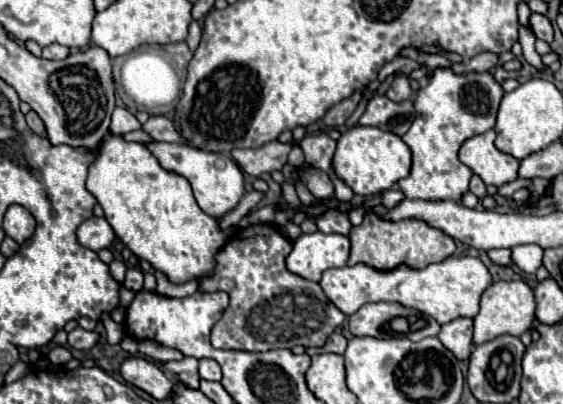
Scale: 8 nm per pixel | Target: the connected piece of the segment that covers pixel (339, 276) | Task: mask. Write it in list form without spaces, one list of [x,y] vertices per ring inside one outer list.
[[[447,257],[423,269],[413,269],[405,263],[391,271],[379,271],[375,267],[367,267],[365,263],[357,263],[353,267],[345,265],[339,269],[327,269],[319,283],[325,295],[345,315],[353,315],[365,303],[387,301],[417,309],[443,325],[451,319],[475,317],[479,313],[479,297],[491,285],[491,273],[477,257]]]

